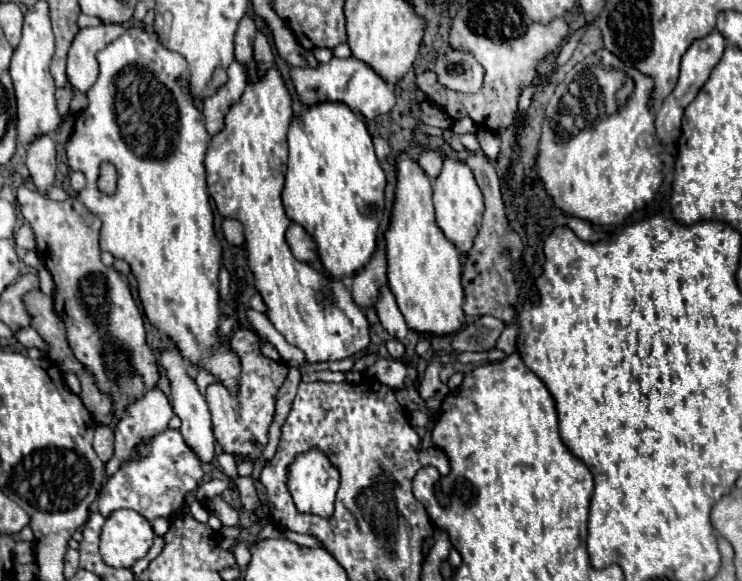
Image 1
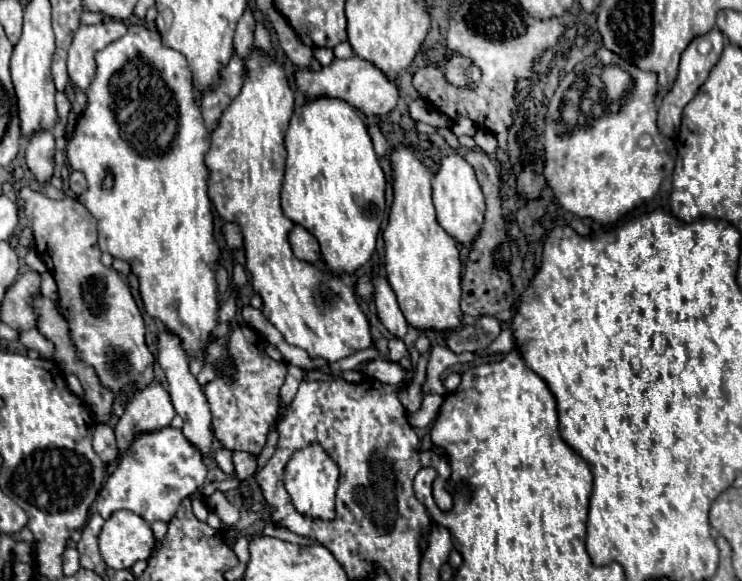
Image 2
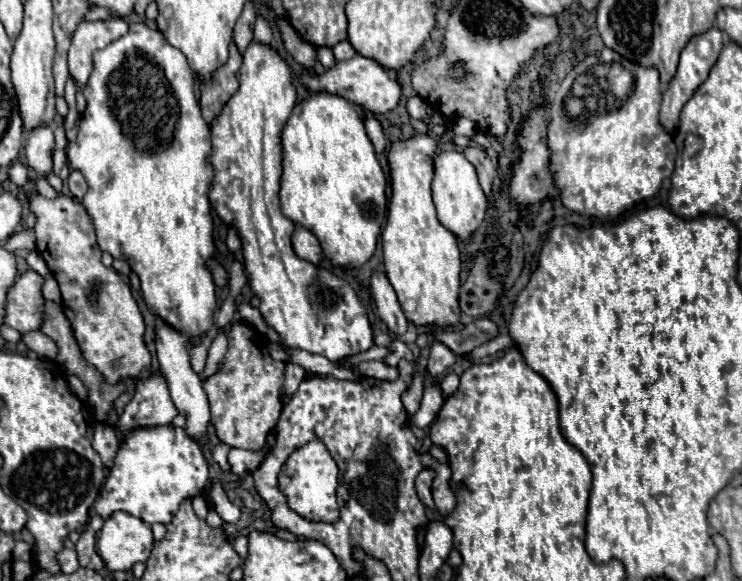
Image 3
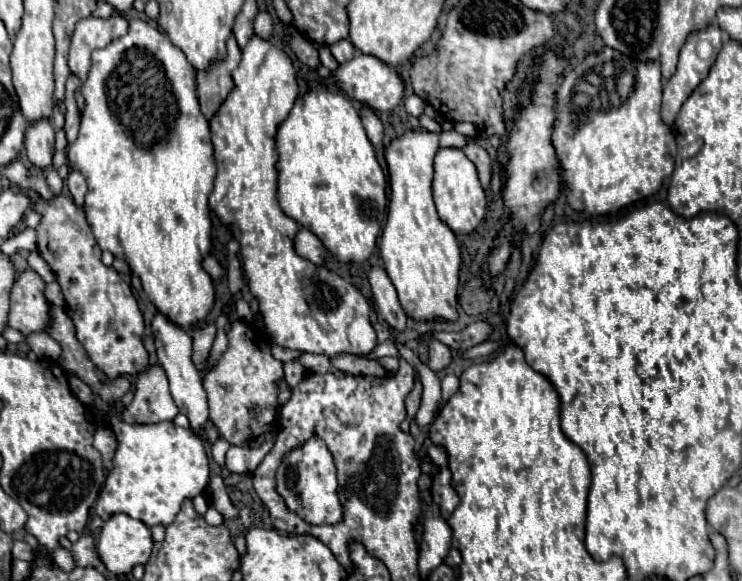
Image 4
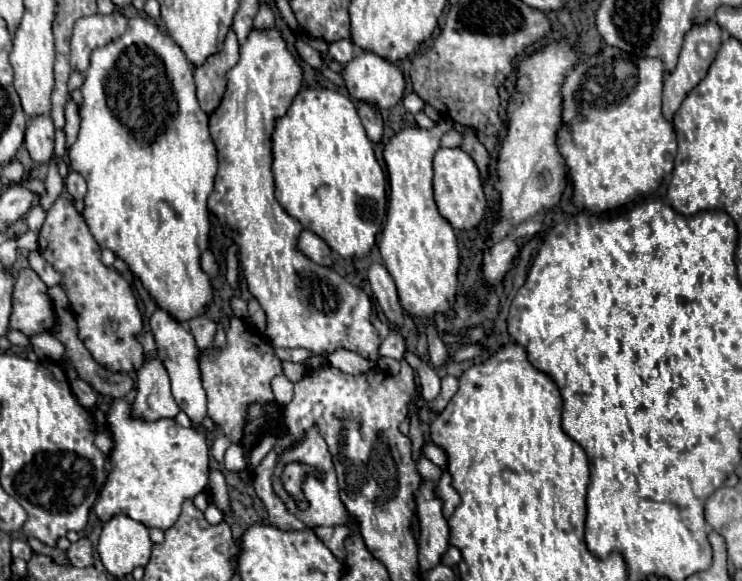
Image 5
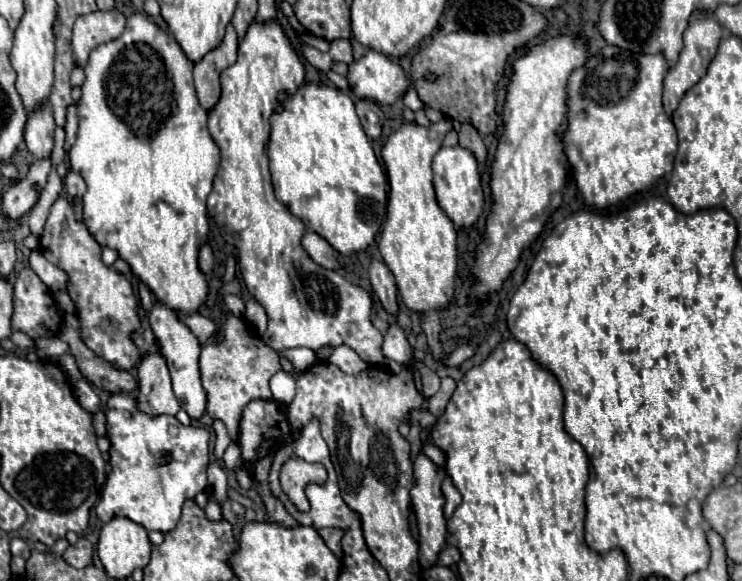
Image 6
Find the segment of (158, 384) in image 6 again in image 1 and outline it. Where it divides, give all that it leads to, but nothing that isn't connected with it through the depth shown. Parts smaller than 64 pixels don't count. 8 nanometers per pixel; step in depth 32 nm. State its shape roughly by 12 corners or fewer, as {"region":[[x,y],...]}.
{"region":[[158,386],[128,406],[116,424],[116,454],[106,474],[138,458],[136,446],[174,416]]}

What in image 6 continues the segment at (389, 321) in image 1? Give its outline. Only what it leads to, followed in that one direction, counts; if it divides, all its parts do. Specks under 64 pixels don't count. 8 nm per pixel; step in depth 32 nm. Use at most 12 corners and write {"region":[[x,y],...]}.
{"region":[[372,260],[372,288],[392,316],[398,312],[396,280],[384,262]]}

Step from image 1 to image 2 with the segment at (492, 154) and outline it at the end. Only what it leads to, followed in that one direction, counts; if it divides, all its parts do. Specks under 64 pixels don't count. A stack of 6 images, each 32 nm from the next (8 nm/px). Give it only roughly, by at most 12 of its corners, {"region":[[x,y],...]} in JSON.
{"region":[[490,132],[474,134],[476,146],[486,154],[496,152],[496,138]]}

